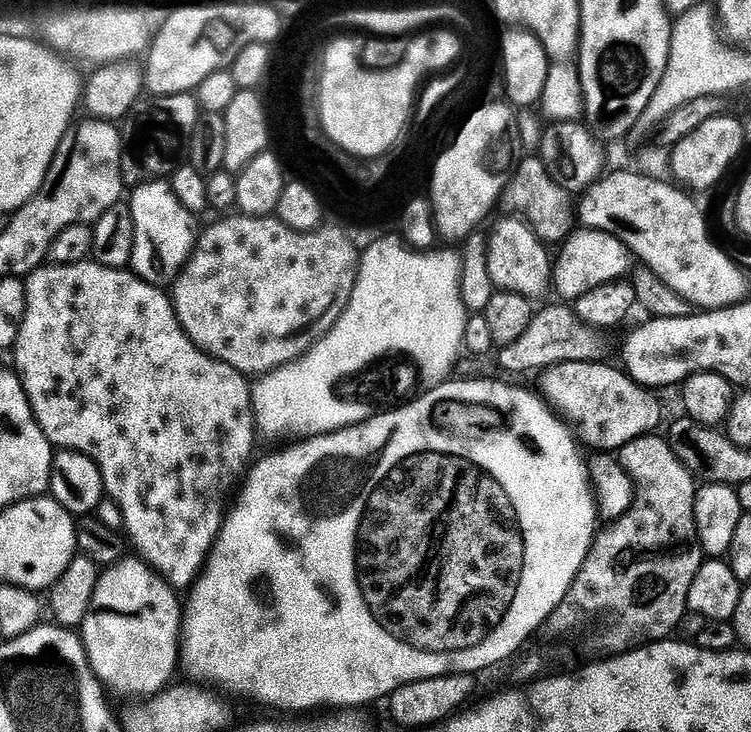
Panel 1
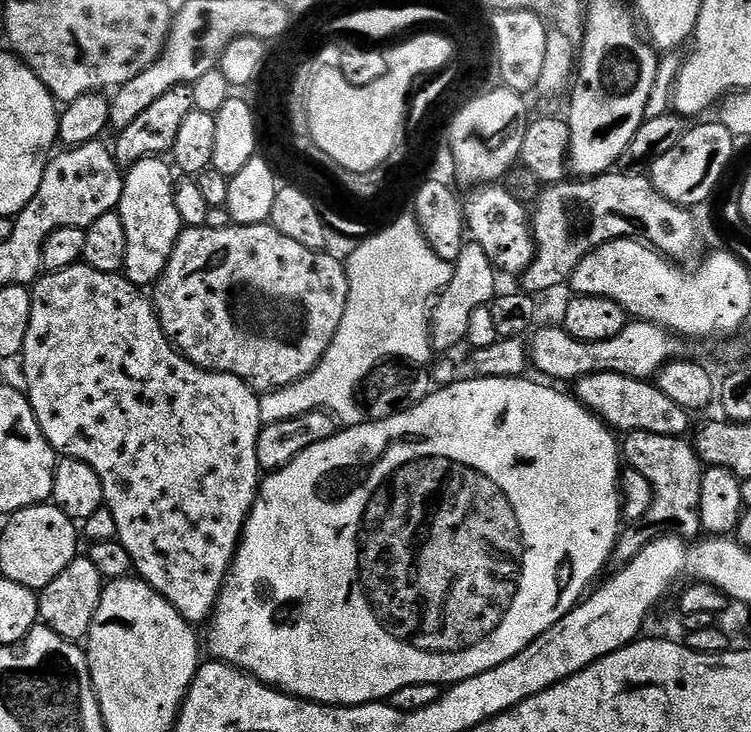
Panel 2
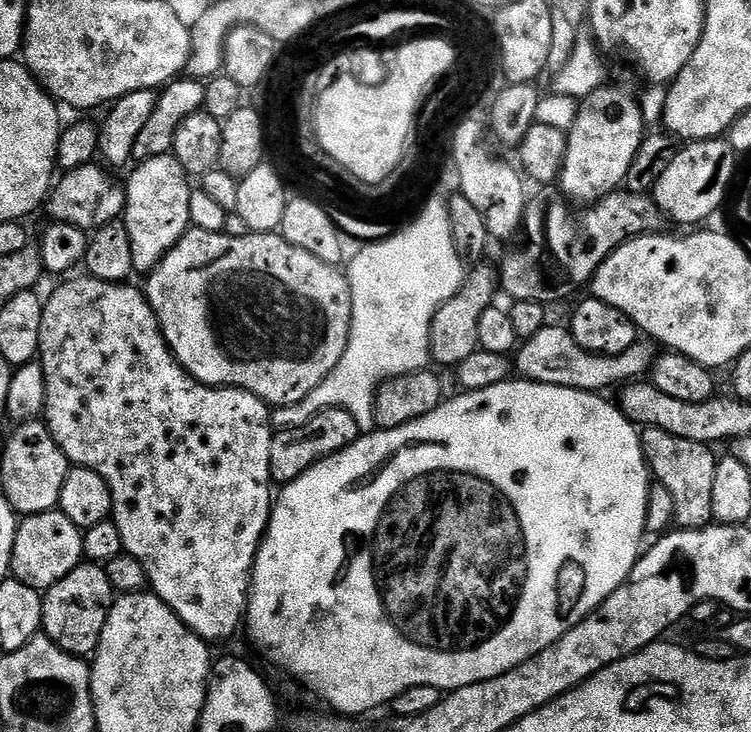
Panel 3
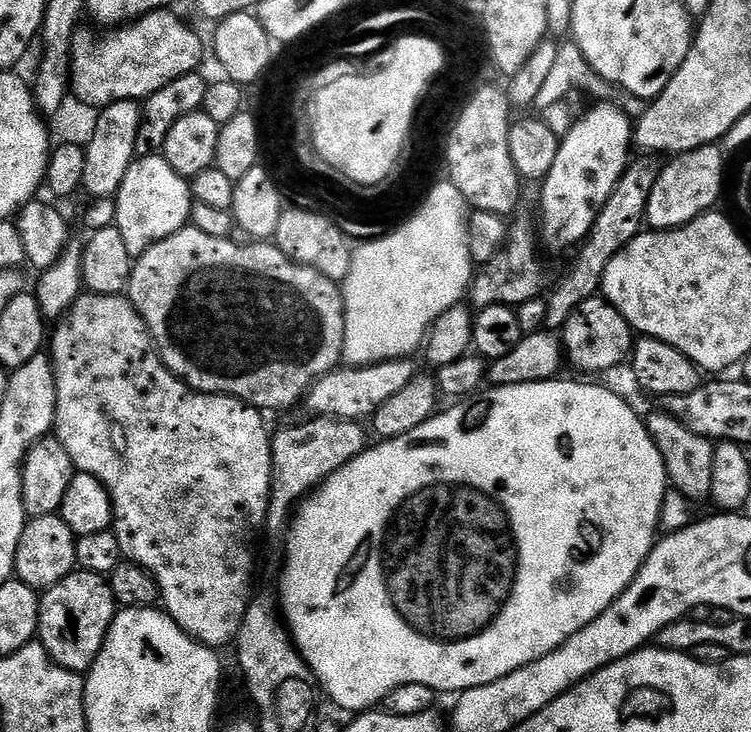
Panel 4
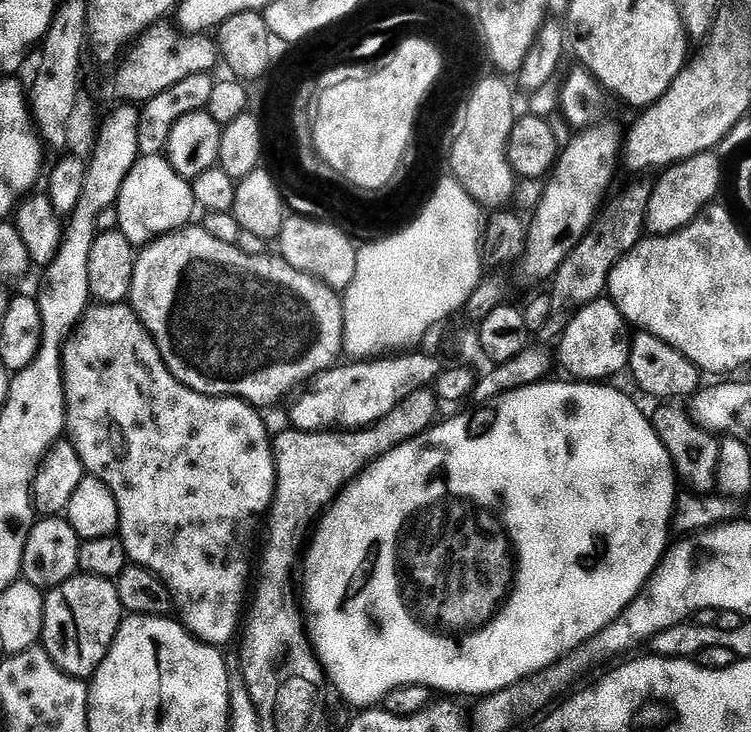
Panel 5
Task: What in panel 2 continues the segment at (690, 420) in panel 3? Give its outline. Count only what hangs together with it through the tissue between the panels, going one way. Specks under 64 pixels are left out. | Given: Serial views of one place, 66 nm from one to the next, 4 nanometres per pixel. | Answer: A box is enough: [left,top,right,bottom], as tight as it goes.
[574,372,690,438]

